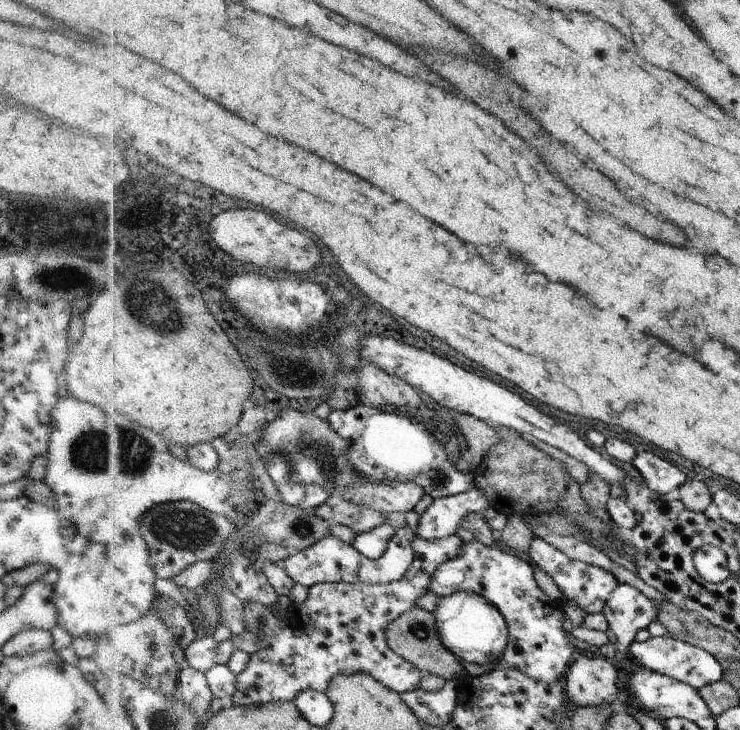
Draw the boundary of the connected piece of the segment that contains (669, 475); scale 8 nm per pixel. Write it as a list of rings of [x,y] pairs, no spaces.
[[[650,450],[640,452],[632,464],[641,474],[646,486],[658,494],[666,496],[668,492],[676,490],[686,482],[684,472],[680,472],[670,462],[658,458]]]

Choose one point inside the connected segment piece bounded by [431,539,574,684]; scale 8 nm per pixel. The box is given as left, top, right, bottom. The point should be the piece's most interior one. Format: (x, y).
(537, 646)

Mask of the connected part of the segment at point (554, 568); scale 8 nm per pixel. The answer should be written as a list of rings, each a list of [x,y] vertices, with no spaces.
[[[534,537],[532,539],[528,554],[530,561],[554,580],[557,588],[563,594],[563,600],[568,603],[575,603],[586,614],[600,613],[610,600],[611,594],[615,592],[615,588],[619,585],[616,577],[607,570],[568,558],[567,554],[552,546],[551,543],[547,543],[543,538]]]

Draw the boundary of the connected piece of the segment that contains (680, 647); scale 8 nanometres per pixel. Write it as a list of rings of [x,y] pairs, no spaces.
[[[669,635],[651,636],[645,641],[632,641],[627,649],[634,658],[638,659],[642,667],[675,678],[678,682],[688,683],[688,686],[697,691],[723,678],[723,666],[716,657],[707,650],[679,638],[672,638]]]

